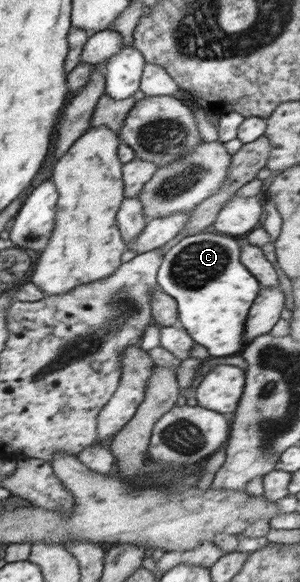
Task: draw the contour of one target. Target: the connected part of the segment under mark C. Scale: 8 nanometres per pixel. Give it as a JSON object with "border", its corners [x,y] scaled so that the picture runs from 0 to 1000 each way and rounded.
{"border":[[[703,393],[667,397],[663,402],[607,409],[567,424],[540,440],[533,460],[523,464],[523,495],[573,512],[590,524],[593,560],[600,560],[660,593],[690,600],[703,615],[780,610],[807,591],[807,558],[813,545],[830,545],[840,517],[860,505],[857,478],[817,459],[800,443],[803,428],[793,428],[787,407],[747,407],[747,402],[713,400]]]}

